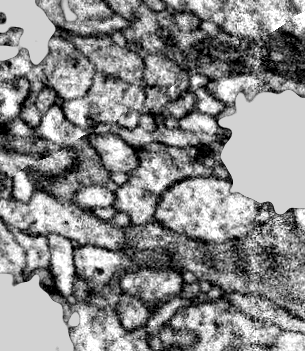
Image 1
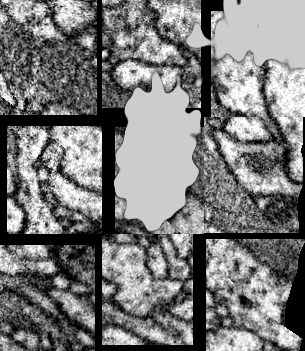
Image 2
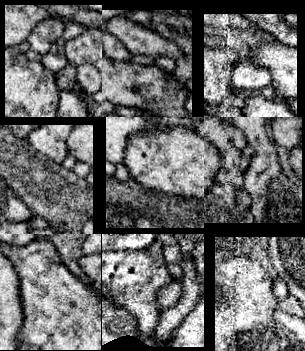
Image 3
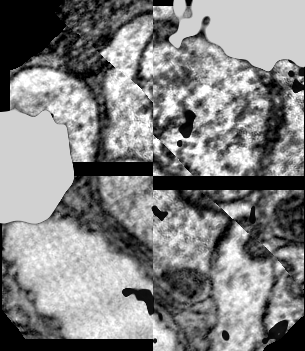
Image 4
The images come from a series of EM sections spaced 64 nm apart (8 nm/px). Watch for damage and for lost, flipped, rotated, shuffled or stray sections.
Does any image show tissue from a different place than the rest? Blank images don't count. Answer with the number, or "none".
4

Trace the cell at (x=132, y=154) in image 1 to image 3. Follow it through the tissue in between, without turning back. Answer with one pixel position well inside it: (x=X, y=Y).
(x=50, y=139)

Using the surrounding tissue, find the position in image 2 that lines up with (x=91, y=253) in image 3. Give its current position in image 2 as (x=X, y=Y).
(x=176, y=69)

